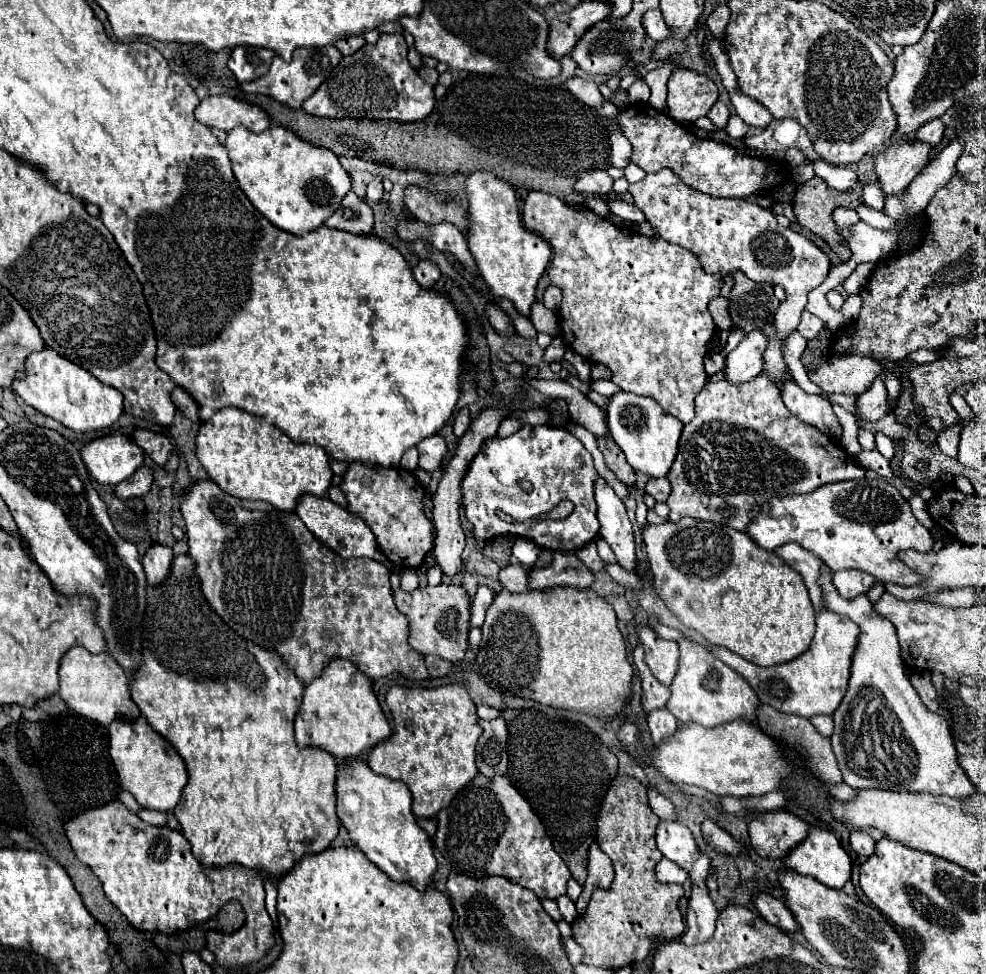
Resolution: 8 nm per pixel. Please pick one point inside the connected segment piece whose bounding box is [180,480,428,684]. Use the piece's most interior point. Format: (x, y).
(260, 569)

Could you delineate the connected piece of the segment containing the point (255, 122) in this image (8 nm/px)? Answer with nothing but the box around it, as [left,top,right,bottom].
[194,96,270,132]

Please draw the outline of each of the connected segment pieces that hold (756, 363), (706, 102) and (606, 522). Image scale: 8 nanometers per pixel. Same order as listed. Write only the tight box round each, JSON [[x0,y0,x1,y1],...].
[[724,330,766,384],[668,68,716,122],[594,478,636,570]]

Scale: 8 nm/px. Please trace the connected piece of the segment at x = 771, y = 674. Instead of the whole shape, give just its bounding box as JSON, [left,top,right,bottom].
[708,610,860,718]

